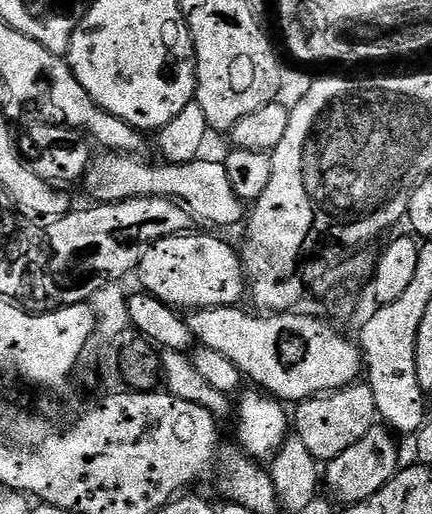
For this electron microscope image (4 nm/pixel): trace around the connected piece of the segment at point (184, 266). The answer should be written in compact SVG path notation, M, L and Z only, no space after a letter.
M174 235L150 244L139 256L137 276L143 282L142 290L157 297L169 307L182 309L184 312L200 310L204 307L233 307L242 304L249 291L247 273L243 270L240 252L235 251L223 239L215 235Z

